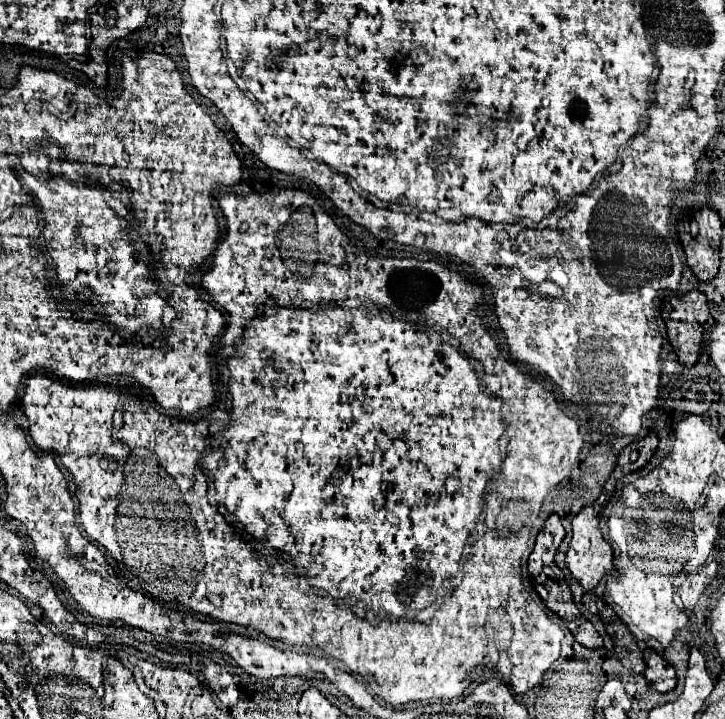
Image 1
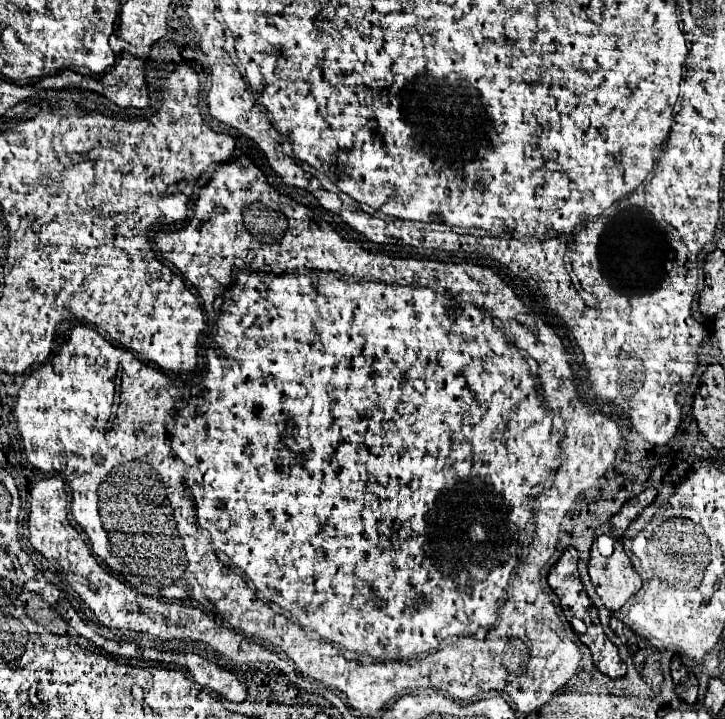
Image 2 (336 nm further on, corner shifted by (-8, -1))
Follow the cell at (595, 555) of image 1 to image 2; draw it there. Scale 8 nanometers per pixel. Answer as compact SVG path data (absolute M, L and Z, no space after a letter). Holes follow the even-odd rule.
M618 537L610 557L602 557L596 547L590 549L588 573L598 597L610 611L618 611L642 585L642 579L630 565L630 559L626 557Z

